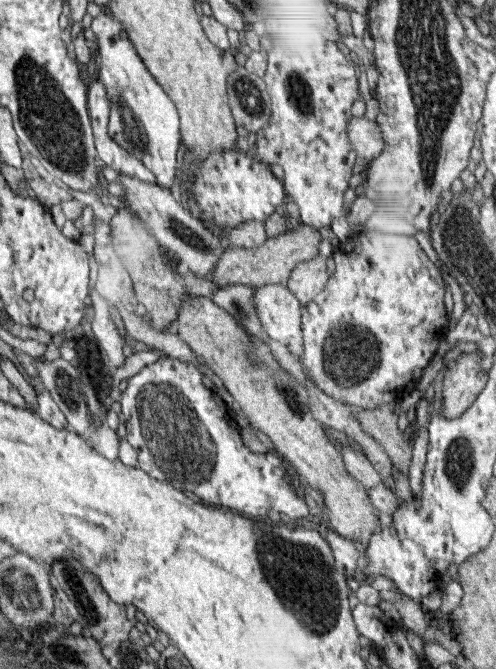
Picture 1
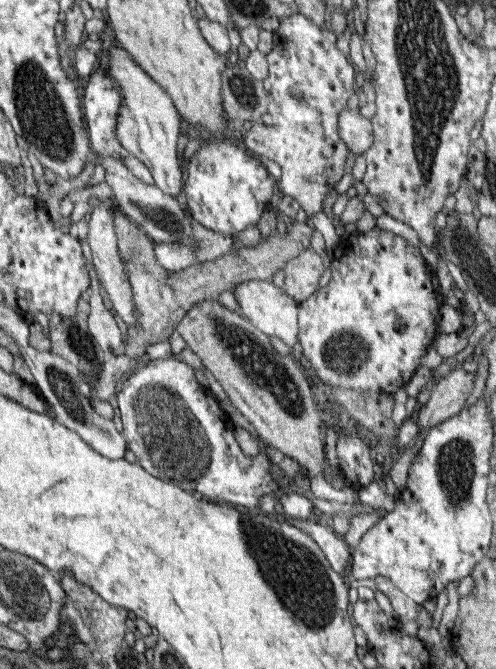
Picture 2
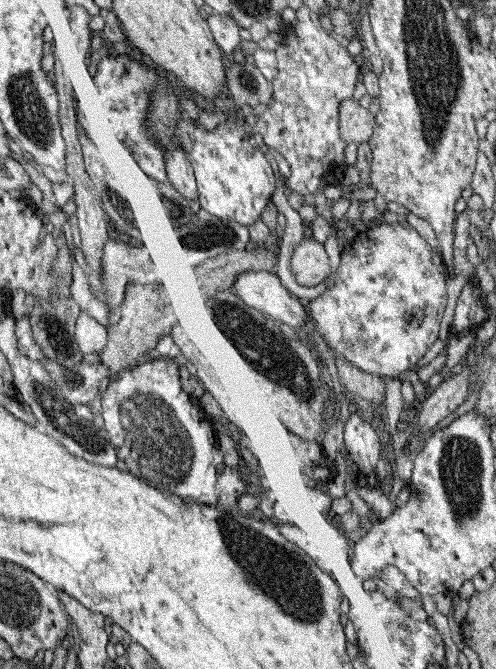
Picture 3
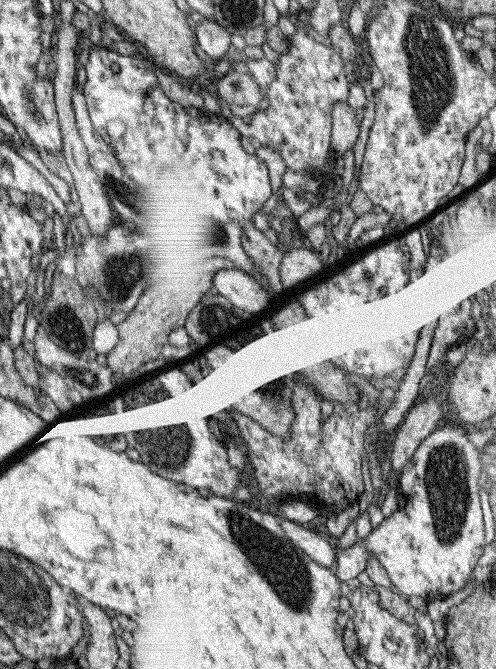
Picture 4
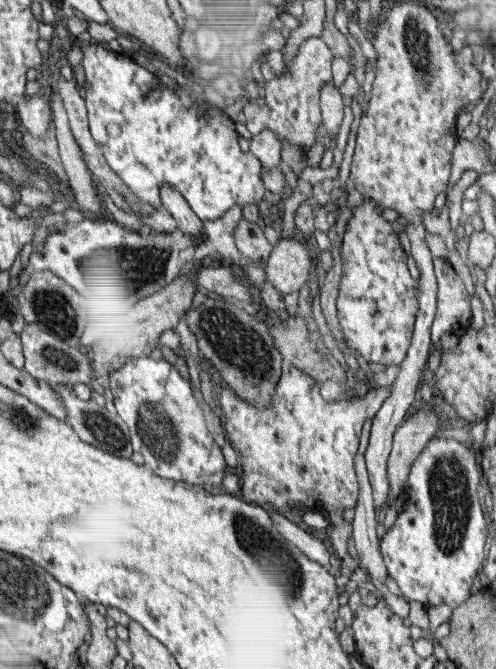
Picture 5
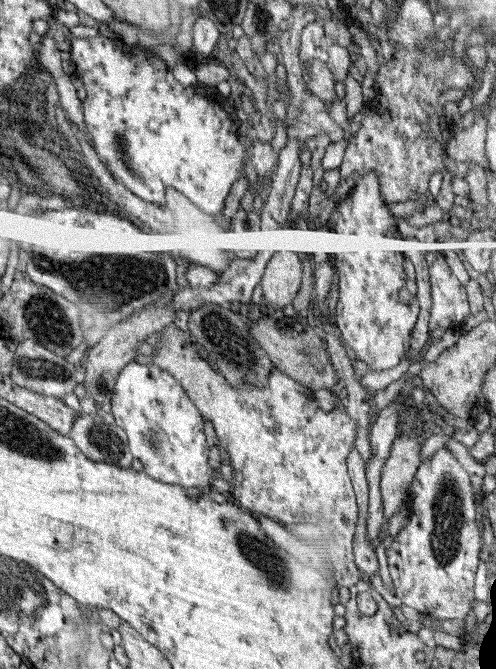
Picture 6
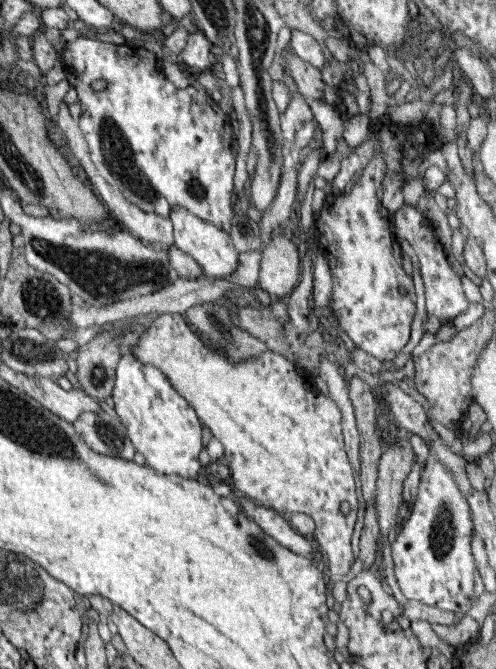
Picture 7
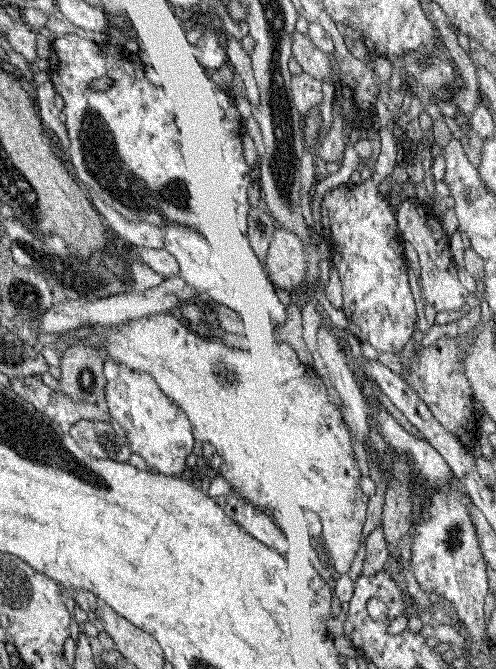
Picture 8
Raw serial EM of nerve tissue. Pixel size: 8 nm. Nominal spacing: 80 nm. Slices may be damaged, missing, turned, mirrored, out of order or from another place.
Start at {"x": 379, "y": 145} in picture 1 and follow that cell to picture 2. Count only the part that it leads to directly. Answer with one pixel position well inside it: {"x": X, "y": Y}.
{"x": 356, "y": 130}

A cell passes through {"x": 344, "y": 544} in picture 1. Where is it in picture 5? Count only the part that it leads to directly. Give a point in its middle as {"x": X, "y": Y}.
{"x": 316, "y": 550}

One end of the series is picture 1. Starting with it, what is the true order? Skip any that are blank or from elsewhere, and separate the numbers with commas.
1, 2, 3, 4, 5, 6, 7, 8

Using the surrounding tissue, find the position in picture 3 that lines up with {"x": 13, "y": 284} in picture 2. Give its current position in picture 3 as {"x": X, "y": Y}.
{"x": 6, "y": 288}

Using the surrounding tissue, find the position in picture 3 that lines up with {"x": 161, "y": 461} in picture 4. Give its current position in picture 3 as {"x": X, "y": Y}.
{"x": 153, "y": 470}

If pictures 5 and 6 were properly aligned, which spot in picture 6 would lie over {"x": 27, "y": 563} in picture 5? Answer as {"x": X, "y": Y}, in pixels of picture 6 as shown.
{"x": 26, "y": 569}

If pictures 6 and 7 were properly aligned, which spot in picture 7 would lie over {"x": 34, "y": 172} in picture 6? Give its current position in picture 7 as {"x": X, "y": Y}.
{"x": 33, "y": 180}

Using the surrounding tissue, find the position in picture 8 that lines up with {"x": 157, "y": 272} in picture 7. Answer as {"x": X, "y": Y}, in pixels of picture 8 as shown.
{"x": 146, "y": 275}

